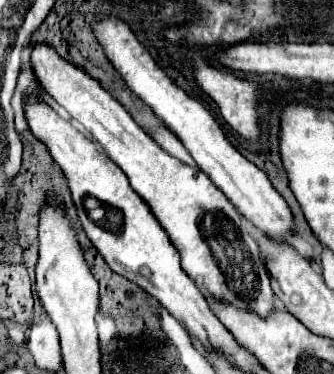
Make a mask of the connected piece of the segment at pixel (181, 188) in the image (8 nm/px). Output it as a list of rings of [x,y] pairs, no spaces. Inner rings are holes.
[[[34,45],[30,57],[36,79],[44,91],[66,109],[74,121],[84,125],[110,159],[122,167],[132,189],[146,201],[152,215],[178,249],[186,275],[210,299],[268,317],[274,311],[274,291],[270,287],[270,275],[258,241],[254,239],[254,229],[244,221],[228,197],[210,183],[210,177],[202,171],[192,175],[192,167],[168,155],[152,137],[148,137],[96,79],[64,61],[50,45]]]

